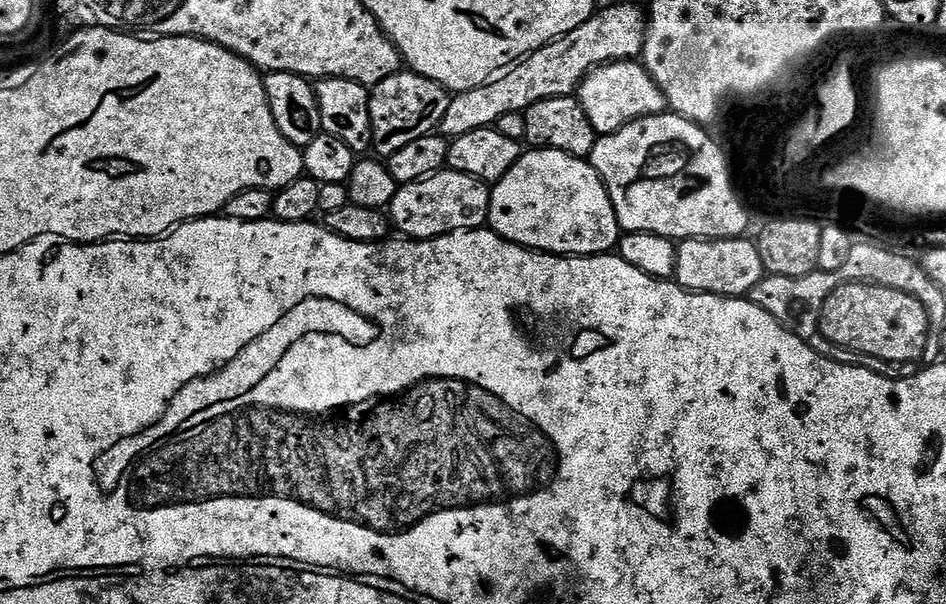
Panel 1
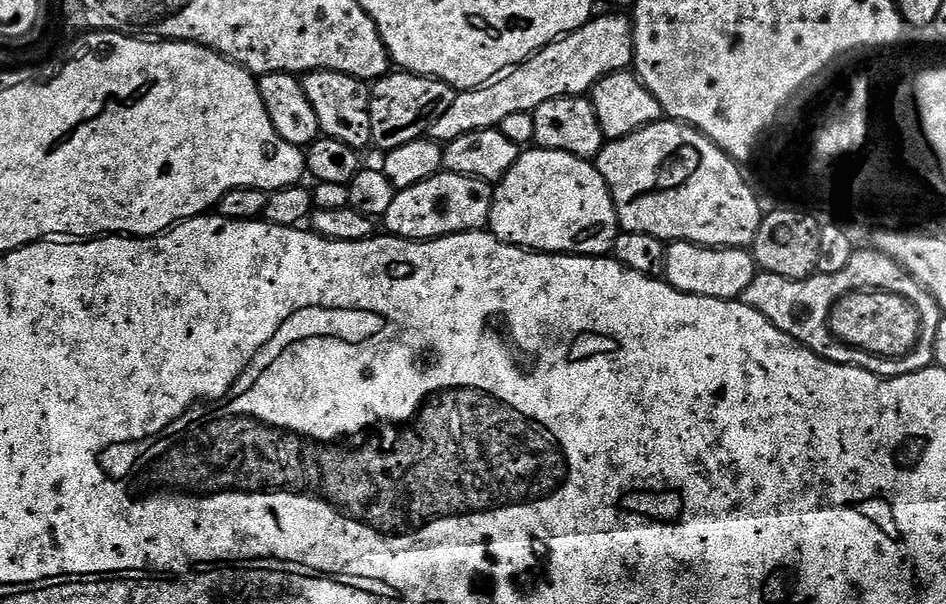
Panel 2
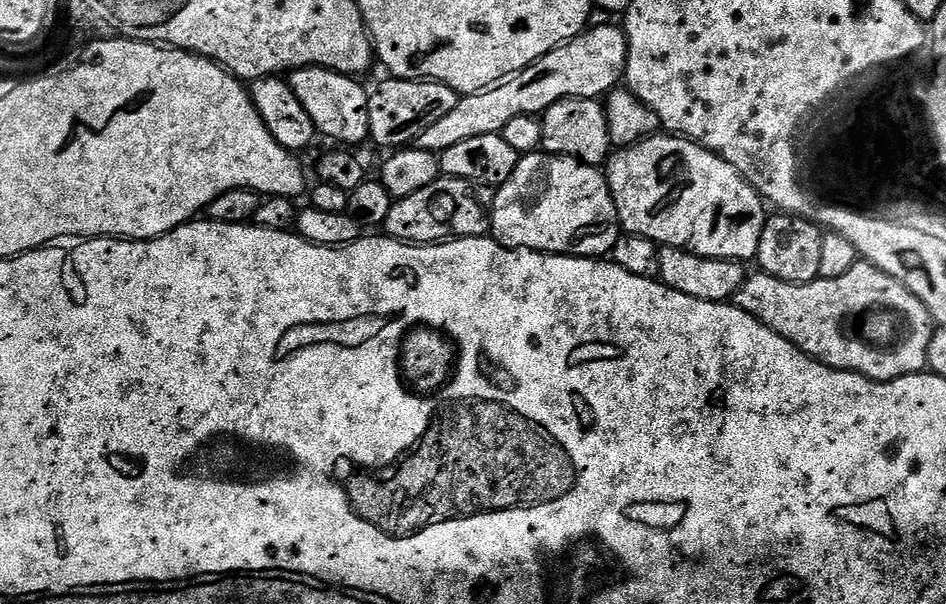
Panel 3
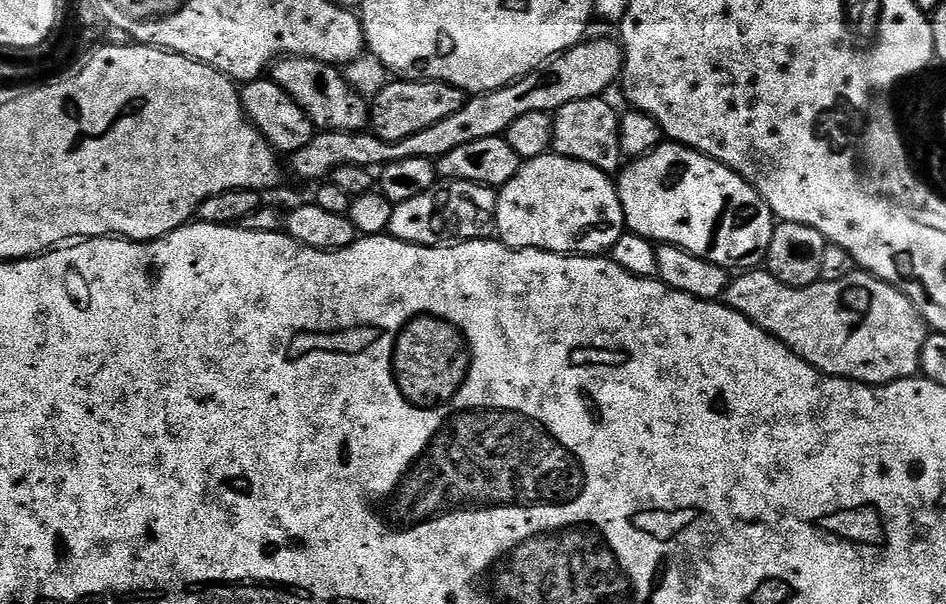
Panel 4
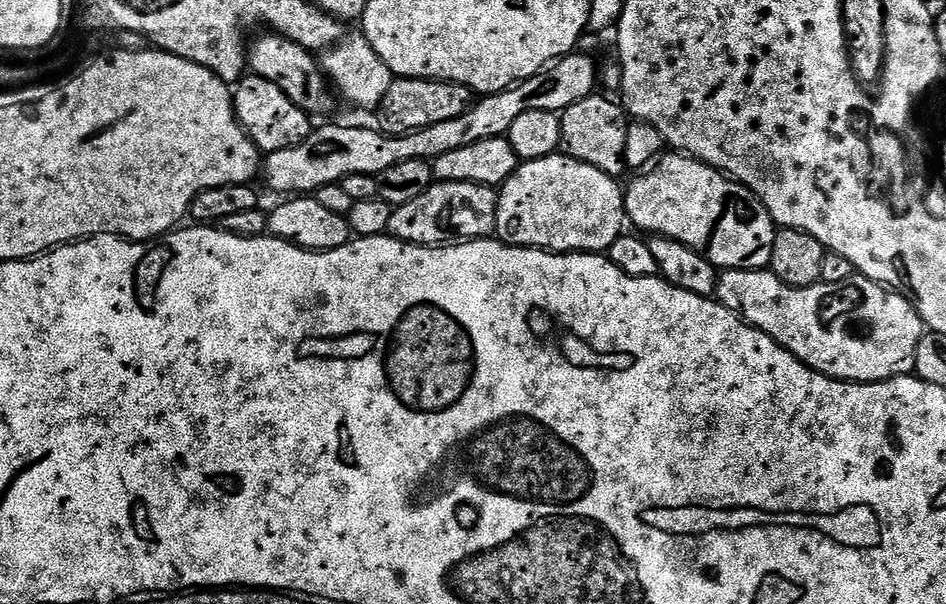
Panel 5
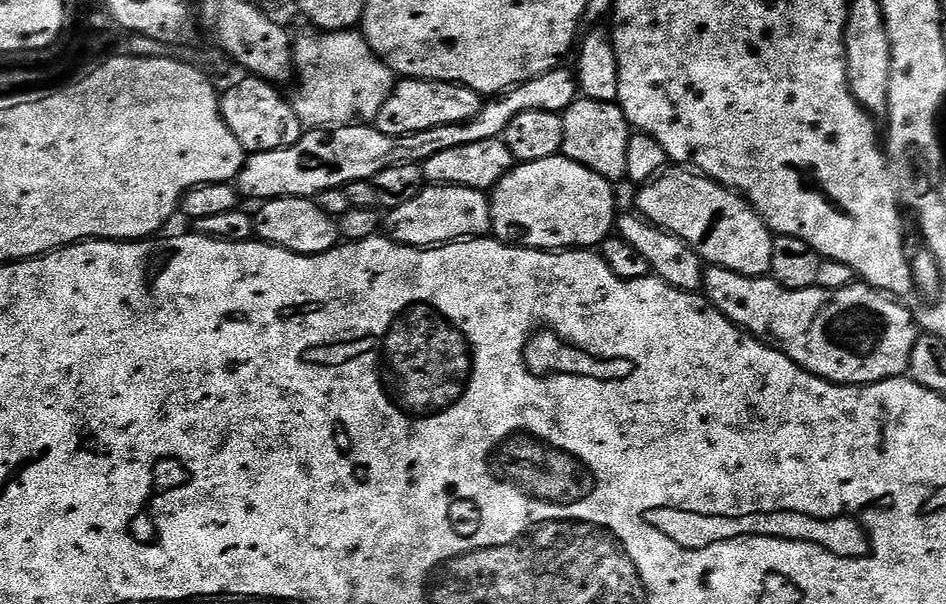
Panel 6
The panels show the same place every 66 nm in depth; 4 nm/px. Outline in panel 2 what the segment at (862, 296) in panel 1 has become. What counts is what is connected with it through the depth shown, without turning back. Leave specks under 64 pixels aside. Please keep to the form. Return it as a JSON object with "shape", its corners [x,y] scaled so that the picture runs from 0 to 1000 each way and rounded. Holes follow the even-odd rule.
{"shape":[[[896,483],[884,497],[875,525],[875,541],[884,563],[934,594],[951,594],[967,581],[973,563],[970,517],[960,497],[943,483]]]}

